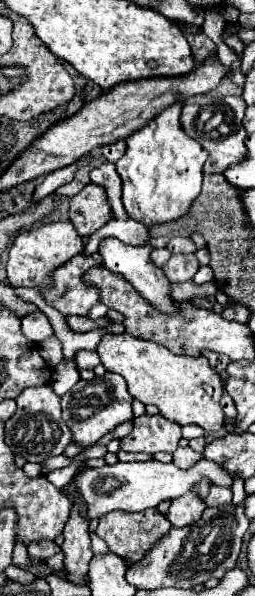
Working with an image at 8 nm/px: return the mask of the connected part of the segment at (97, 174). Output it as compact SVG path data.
M105 163L97 169L93 169L91 183L97 183L97 185L107 189L107 197L109 197L109 203L113 207L115 219L127 219L127 213L125 213L123 203L121 203L121 177L119 177L115 165Z

